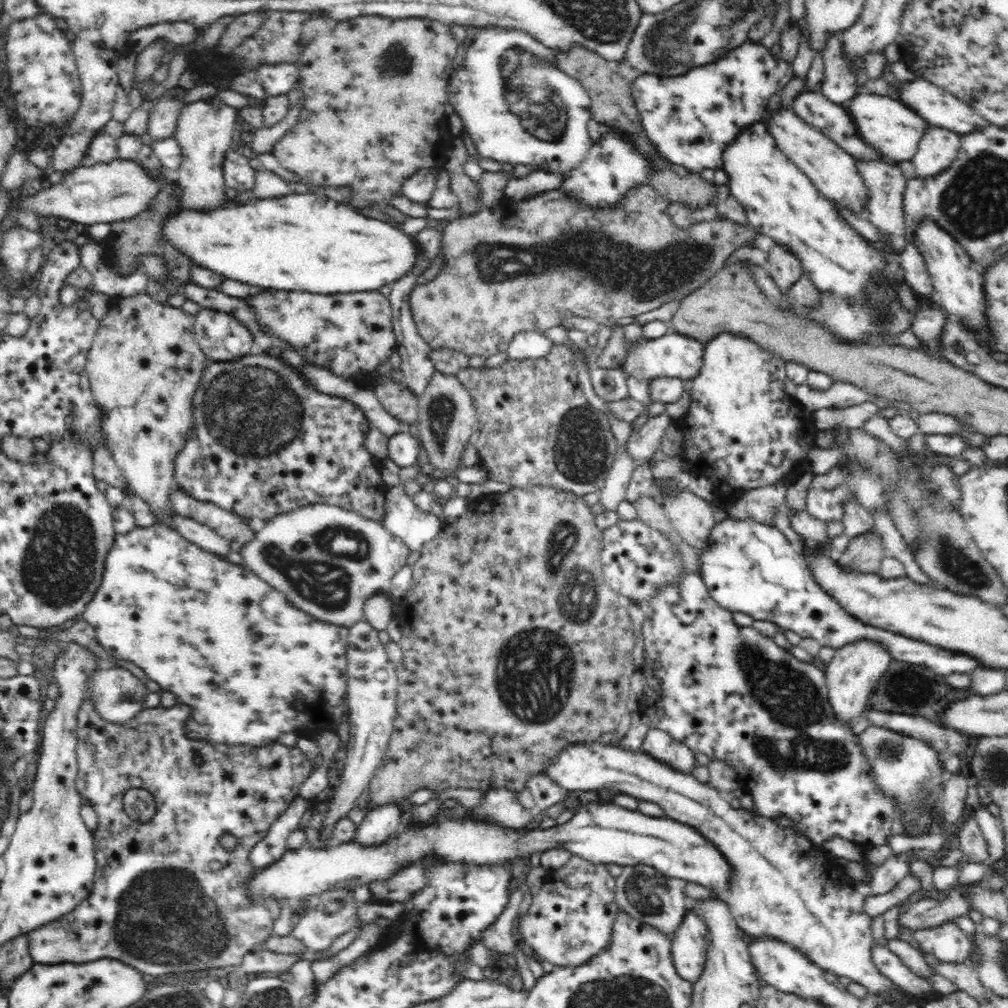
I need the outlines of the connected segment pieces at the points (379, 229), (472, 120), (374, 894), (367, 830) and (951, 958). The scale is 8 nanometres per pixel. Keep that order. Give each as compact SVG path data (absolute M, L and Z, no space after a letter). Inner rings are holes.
M308 191L302 194L293 194L292 192L283 197L270 198L270 200L257 199L256 204L244 204L244 206L224 206L216 210L188 210L187 208L177 208L176 212L162 222L162 236L170 241L176 249L182 251L192 262L197 262L200 266L207 268L222 275L224 278L246 282L252 286L260 286L262 289L284 290L284 291L306 291L312 294L346 294L350 292L366 292L366 290L387 290L394 282L400 280L408 270L414 268L416 256L418 256L418 246L414 244L414 238L398 230L396 226L382 222L382 220L366 220L362 214L354 212L352 208L322 198L322 194L314 194L316 191Z
M502 26L480 30L479 38L467 48L461 67L450 73L448 80L448 100L460 114L480 156L513 167L536 164L548 173L578 168L593 142L588 134L592 103L588 91L558 70L555 52L538 44L527 32ZM506 90L514 90L520 100L506 102ZM528 109L530 118L520 118ZM539 113L542 126L538 126L540 116L534 116Z
M416 861L402 866L402 870L388 880L370 883L368 889L373 901L404 902L413 897L413 894L424 890L426 882L428 879L424 865Z
M398 804L380 805L368 809L366 817L355 829L355 839L358 845L382 845L401 829L402 810Z
M953 921L923 929L900 927L897 938L921 954L934 955L940 965L967 963L973 946L971 937Z

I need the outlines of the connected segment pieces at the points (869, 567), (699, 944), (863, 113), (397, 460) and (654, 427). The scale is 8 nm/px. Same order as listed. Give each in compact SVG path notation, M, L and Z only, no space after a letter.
M874 530L854 536L848 542L837 564L845 570L857 570L862 574L874 574L886 556L881 538Z
M688 908L678 930L671 937L671 954L680 978L696 982L707 958L707 928L696 910Z
M864 92L850 98L844 106L855 122L858 137L894 162L912 161L922 134L929 128L929 124L918 113L898 98Z
M407 430L388 438L388 458L400 469L420 464L423 457L422 444Z
M666 411L661 415L649 417L642 427L631 432L625 444L627 455L637 463L646 462L652 454L661 448L660 442L664 431L674 422Z

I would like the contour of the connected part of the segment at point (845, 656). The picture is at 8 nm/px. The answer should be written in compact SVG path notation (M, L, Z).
M870 638L848 642L846 646L836 649L829 662L825 679L828 687L828 699L837 718L843 722L850 722L852 718L863 716L868 708L868 694L872 686L882 678L888 670L888 665L893 658L885 649L885 645Z

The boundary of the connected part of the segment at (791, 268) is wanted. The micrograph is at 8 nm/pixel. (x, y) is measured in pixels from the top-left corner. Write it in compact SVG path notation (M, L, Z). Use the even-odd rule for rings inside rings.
M773 243L774 246L767 252L767 262L770 263L769 275L781 292L786 294L792 288L792 284L796 284L802 276L801 262L785 246Z

